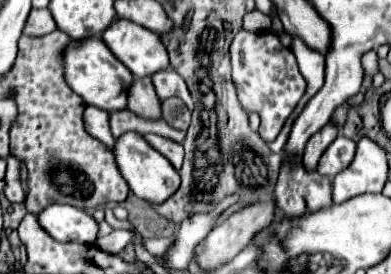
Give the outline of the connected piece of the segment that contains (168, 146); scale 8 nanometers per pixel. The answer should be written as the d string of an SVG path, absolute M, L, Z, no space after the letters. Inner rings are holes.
M147 134L145 138L147 138L147 142L149 142L157 152L161 152L161 154L173 164L175 170L181 168L181 164L183 164L183 146L181 146L181 144L177 144L177 142L173 142L173 140L167 140L167 138L159 136L159 134Z

